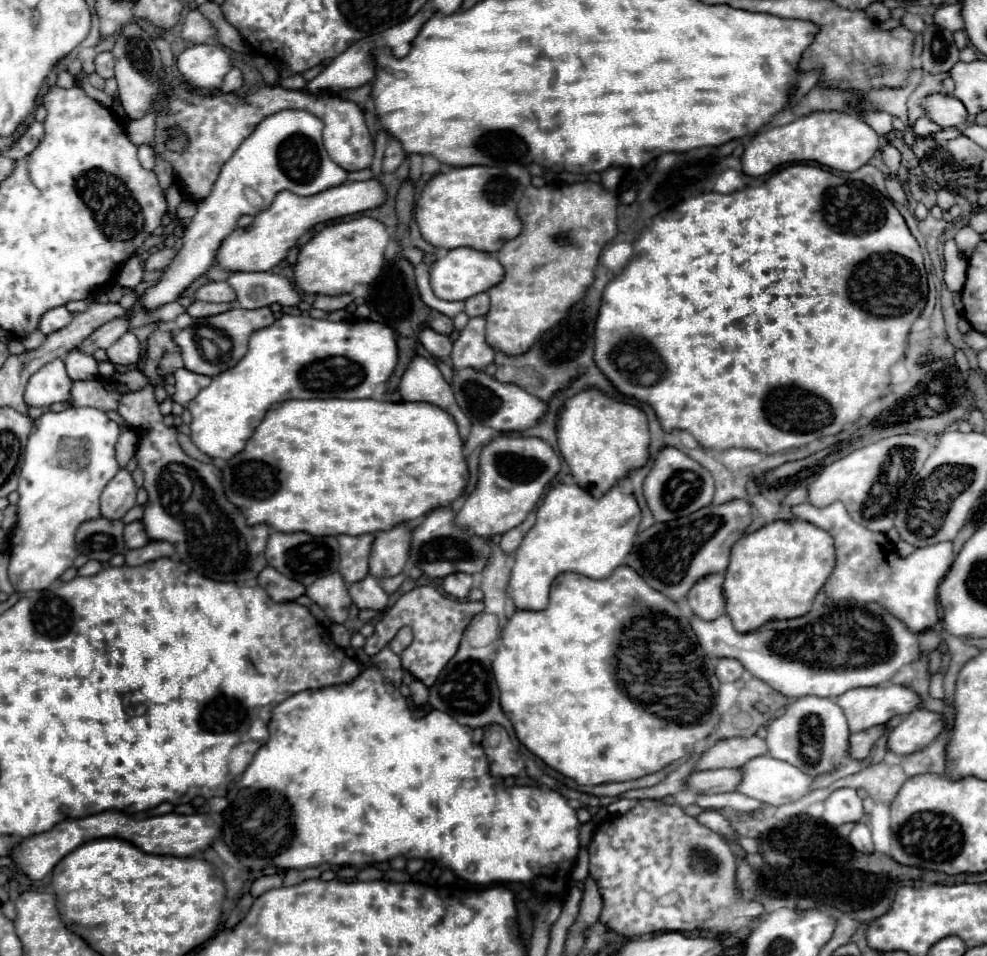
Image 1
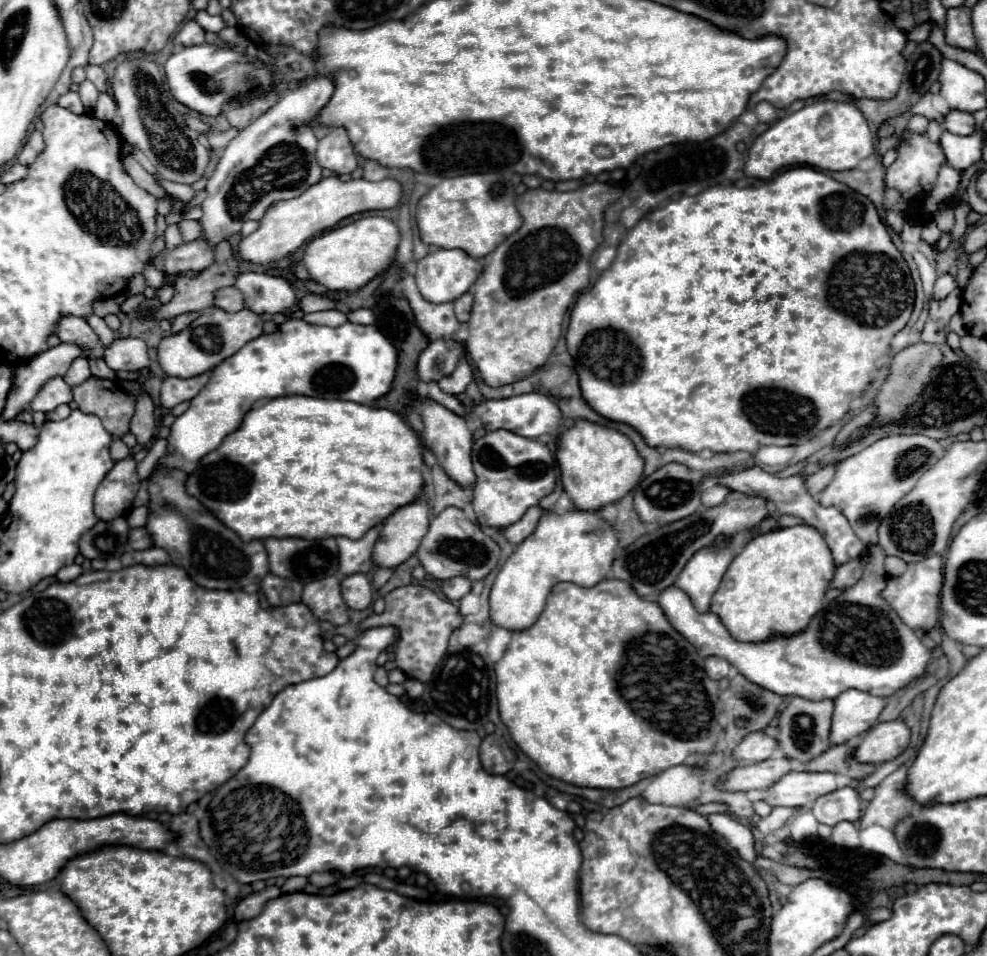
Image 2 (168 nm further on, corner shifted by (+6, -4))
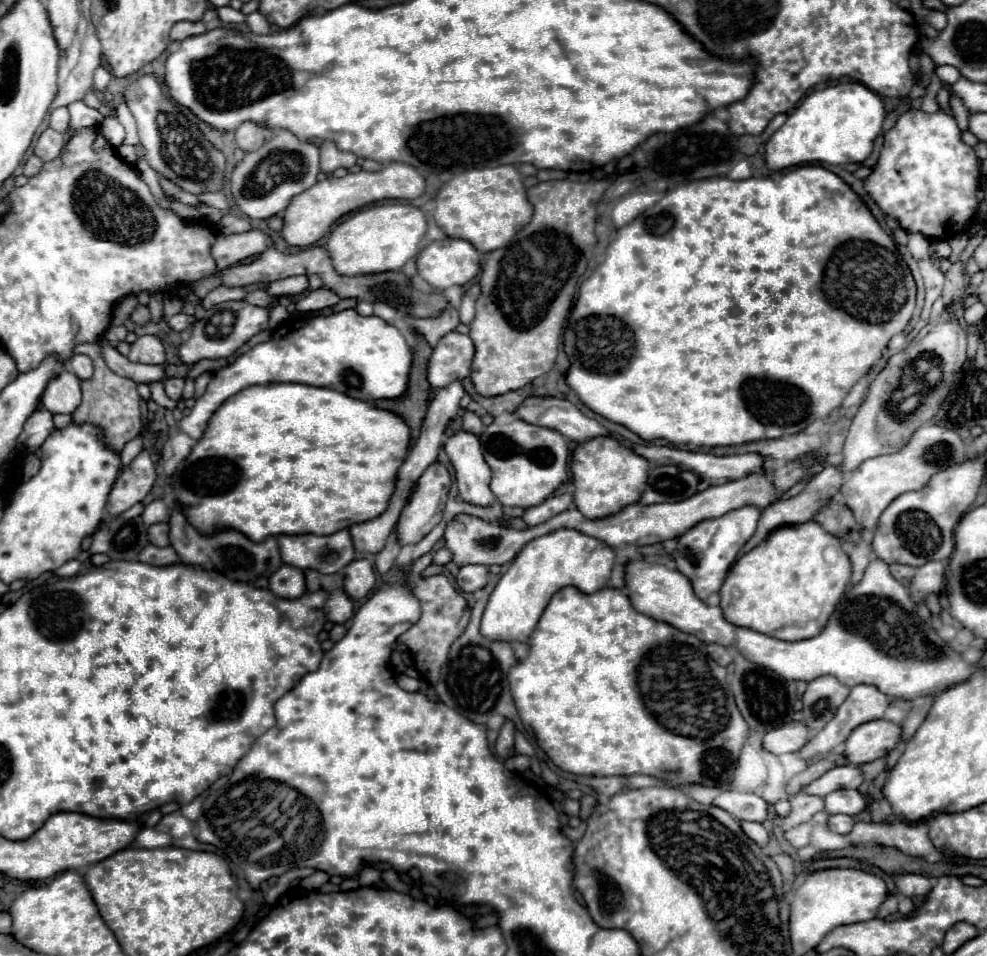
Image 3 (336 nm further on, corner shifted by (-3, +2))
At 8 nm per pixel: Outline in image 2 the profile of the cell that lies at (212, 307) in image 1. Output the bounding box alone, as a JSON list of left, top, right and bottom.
[171,312,199,334]

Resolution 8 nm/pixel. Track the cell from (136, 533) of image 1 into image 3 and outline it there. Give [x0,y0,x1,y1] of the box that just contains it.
[148,524,168,546]

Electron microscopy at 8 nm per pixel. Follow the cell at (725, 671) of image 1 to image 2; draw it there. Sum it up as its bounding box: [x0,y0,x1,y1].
[705,656,729,680]

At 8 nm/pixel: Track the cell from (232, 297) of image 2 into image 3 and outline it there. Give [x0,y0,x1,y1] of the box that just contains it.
[244,290,268,306]

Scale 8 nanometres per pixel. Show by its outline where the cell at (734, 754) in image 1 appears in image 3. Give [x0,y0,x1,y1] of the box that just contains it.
[762,722,812,754]

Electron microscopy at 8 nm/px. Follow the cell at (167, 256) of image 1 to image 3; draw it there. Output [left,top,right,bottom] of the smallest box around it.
[210,230,270,270]

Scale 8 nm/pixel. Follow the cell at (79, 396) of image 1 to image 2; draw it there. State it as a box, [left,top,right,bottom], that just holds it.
[73,376,135,438]

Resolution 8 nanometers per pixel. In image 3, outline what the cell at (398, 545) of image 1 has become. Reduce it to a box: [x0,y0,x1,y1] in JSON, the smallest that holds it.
[396,462,450,546]

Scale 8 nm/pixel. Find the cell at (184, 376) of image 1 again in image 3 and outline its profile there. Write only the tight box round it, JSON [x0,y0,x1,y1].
[164,378,184,400]

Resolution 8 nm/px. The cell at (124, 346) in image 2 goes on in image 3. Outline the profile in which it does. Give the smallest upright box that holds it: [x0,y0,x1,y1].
[128,336,164,364]

